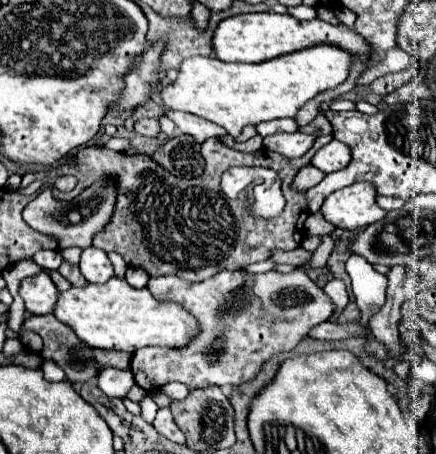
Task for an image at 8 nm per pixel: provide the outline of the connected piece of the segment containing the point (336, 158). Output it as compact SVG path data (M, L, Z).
M331 141L327 143L315 157L313 157L313 165L325 173L333 173L339 171L343 167L347 167L351 161L351 151L347 145L339 143L339 141Z

